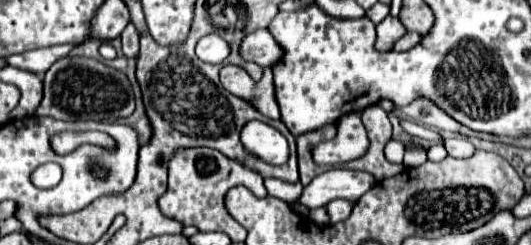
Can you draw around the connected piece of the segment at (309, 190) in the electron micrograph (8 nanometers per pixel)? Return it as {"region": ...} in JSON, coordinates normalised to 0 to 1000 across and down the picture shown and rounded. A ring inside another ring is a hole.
{"region":[[[629,686],[629,694],[618,694],[610,710],[595,718],[569,776],[569,800],[557,824],[576,849],[603,849],[614,824],[633,816],[633,808],[674,824],[674,808],[682,792],[689,792],[704,751],[708,751],[708,735],[685,702]]]}

